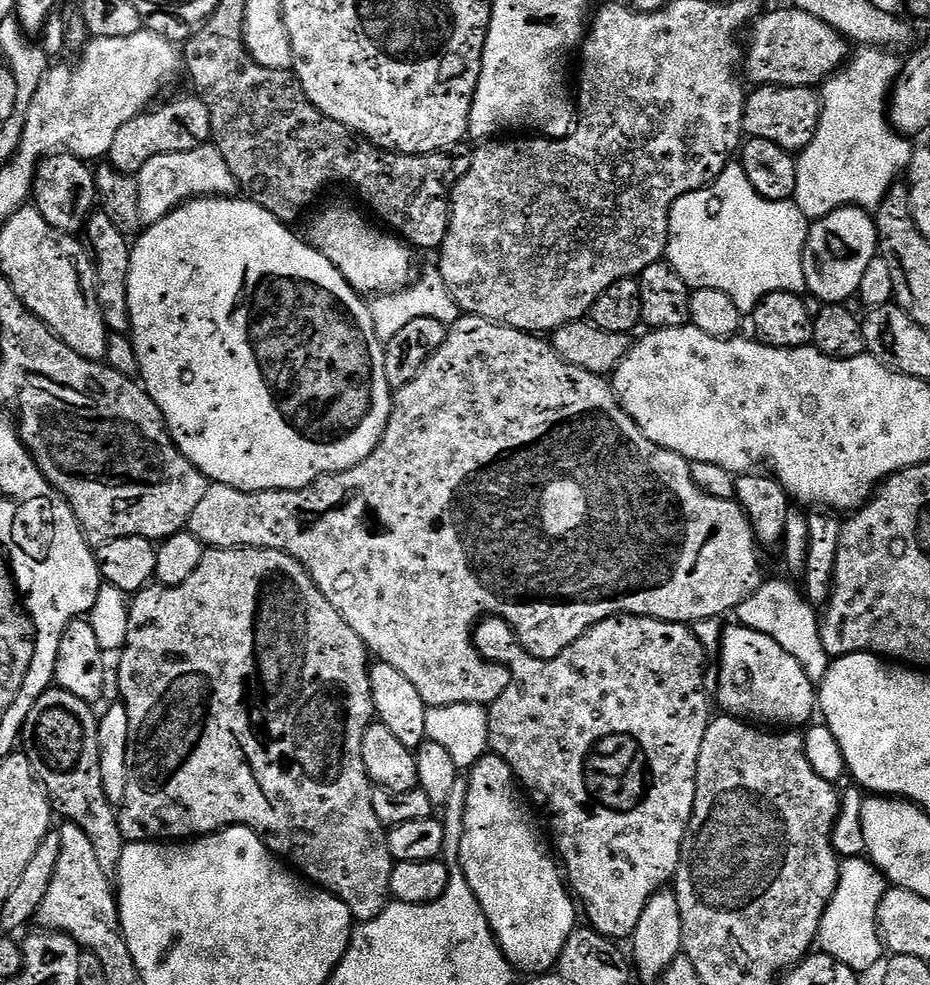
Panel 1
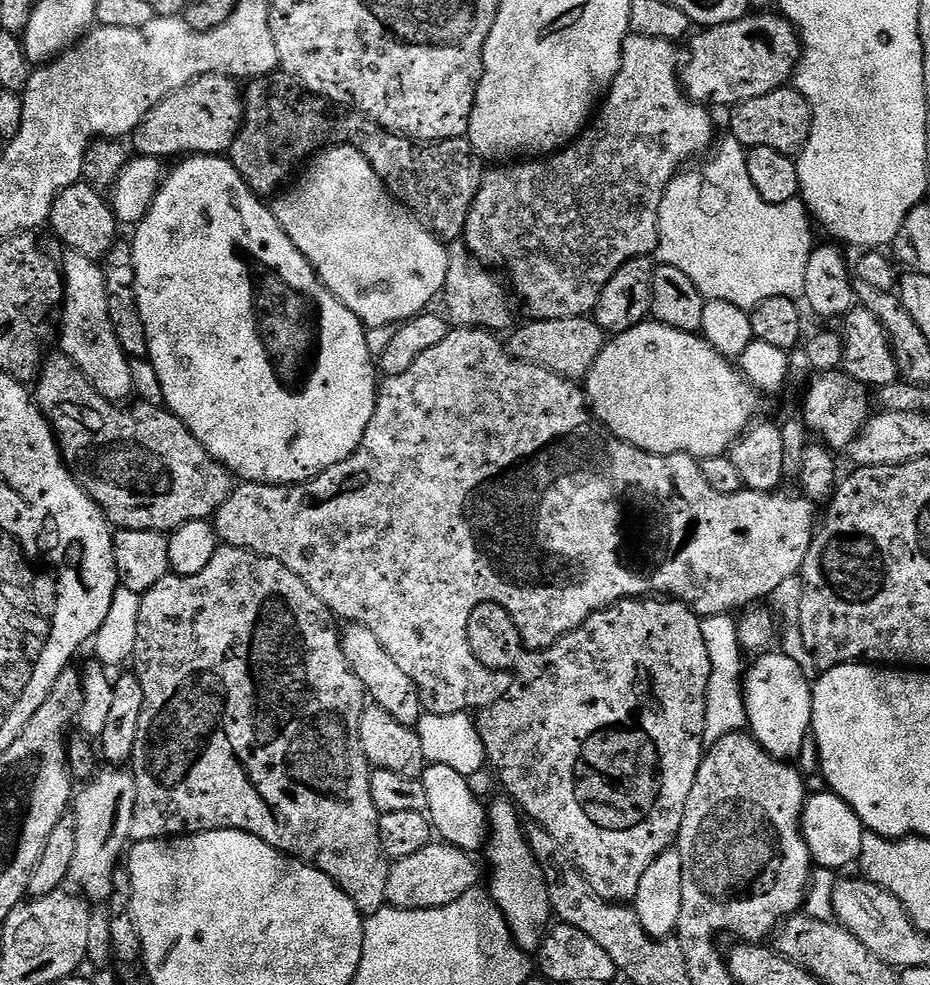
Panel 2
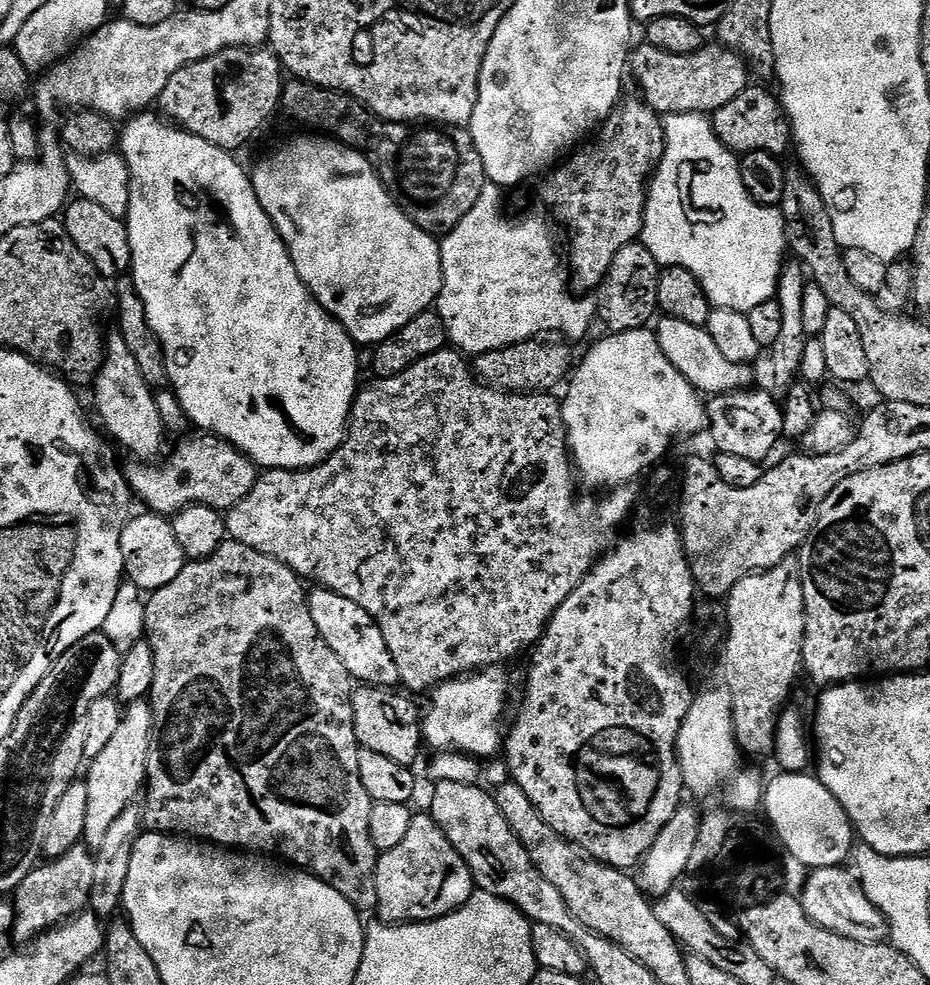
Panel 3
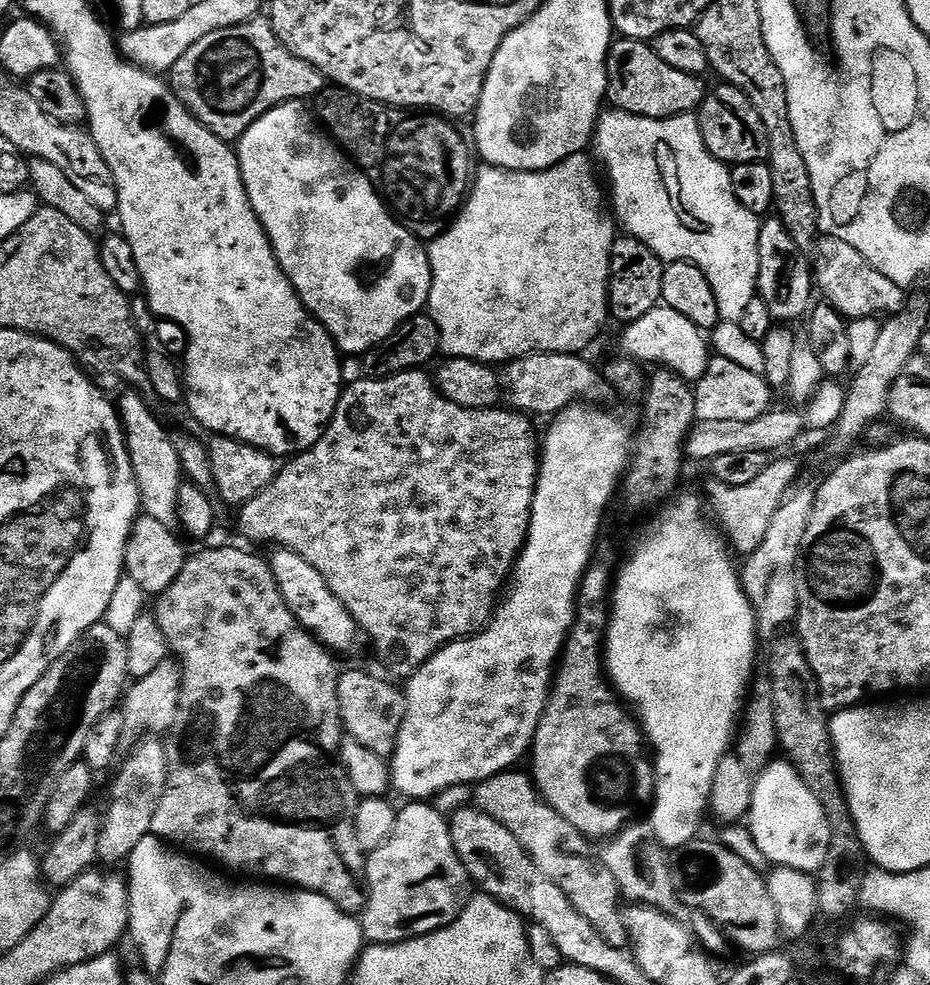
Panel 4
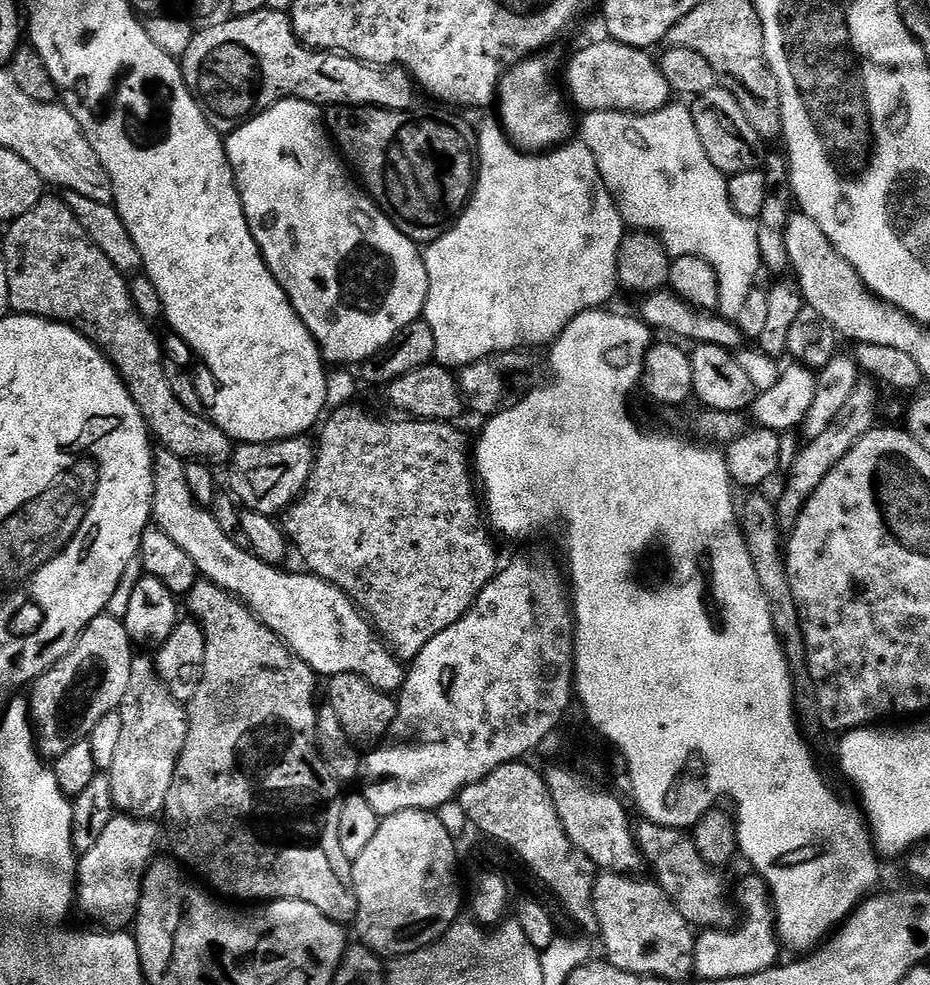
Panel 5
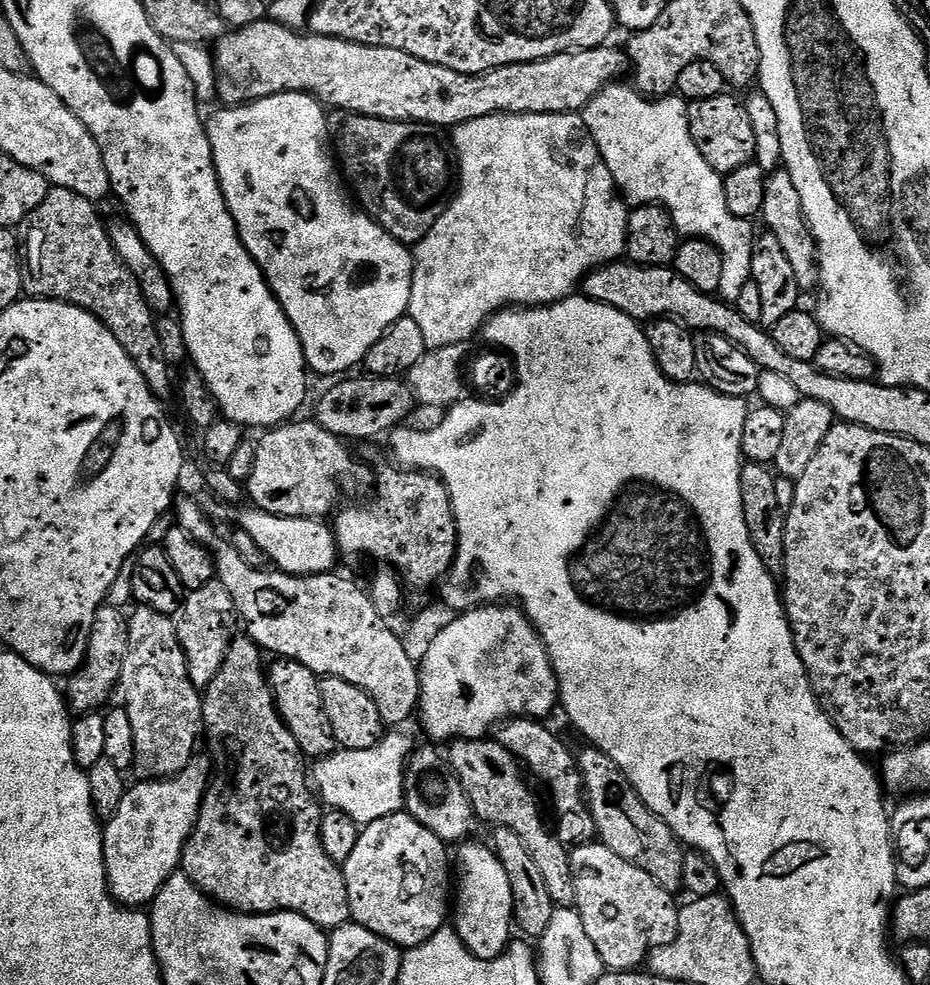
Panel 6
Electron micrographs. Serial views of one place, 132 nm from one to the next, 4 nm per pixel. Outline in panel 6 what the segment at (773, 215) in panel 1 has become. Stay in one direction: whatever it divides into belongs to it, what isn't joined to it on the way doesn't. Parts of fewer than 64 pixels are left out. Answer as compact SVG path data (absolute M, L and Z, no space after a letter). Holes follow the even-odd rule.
M613 82L603 88L588 103L582 113L583 127L588 129L595 151L604 159L608 175L618 189L624 191L629 205L659 204L667 208L676 223L676 231L688 238L708 240L722 253L722 286L719 295L725 301L734 302L742 294L742 286L752 280L752 245L754 243L754 226L752 220L740 220L726 206L724 193L724 176L715 172L702 158L688 125L688 104L679 95L669 94L659 98L649 98L635 87L627 88L624 82Z

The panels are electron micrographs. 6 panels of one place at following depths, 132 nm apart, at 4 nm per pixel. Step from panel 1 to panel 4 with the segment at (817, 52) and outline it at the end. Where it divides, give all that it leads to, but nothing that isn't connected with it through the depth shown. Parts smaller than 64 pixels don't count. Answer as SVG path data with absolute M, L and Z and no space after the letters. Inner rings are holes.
M617 39L608 53L607 103L613 109L645 116L651 120L669 120L671 116L695 113L706 95L705 81L699 76L673 70L654 54L651 43Z

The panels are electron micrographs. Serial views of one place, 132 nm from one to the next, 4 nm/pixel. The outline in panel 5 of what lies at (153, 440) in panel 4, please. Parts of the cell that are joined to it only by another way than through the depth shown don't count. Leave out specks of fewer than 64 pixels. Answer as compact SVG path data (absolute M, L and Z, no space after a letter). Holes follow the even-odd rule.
M163 450L157 451L155 457L152 520L155 527L190 554L203 579L241 600L269 630L280 636L295 656L312 668L317 677L358 674L379 692L399 693L406 675L401 661L370 623L369 617L342 589L303 571L283 572L283 567L262 562L249 549L234 546L211 511L192 496L186 482L185 461Z

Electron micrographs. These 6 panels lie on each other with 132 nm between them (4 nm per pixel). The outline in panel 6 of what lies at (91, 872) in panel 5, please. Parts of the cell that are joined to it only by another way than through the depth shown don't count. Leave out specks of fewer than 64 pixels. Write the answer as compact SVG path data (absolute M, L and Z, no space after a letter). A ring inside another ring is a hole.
M193 758L177 776L148 778L143 781L145 784L133 783L116 813L107 817L103 825L104 865L113 901L124 906L151 905L164 883L181 867L184 847L196 828L210 783L209 761L200 759Z

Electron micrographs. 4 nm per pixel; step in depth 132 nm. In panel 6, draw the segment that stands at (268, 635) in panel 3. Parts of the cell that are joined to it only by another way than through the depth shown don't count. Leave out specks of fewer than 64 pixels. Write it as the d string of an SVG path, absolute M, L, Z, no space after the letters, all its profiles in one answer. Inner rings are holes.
M237 635L235 639L233 639L232 645L228 648L228 654L222 664L222 670L218 672L218 678L214 678L214 682L210 682L210 686L206 689L203 689L202 692L202 699L204 701L204 727L206 729L206 744L208 740L209 746L212 747L213 757L211 756L211 759L214 761L214 764L214 759L216 759L216 764L218 767L221 768L222 771L232 771L232 784L216 784L216 782L209 783L208 793L206 793L206 795L204 796L204 801L202 802L202 806L200 807L200 817L198 818L198 822L196 823L196 828L192 831L192 836L190 839L188 839L187 844L184 847L182 871L184 875L187 876L188 879L191 880L192 883L195 884L201 892L204 893L205 896L211 898L213 901L215 901L215 903L229 910L243 912L245 914L263 914L266 912L297 912L298 914L302 914L304 917L306 917L306 919L310 922L314 922L317 926L319 926L319 928L325 930L341 928L342 925L347 924L349 923L349 921L352 920L352 911L350 910L350 902L348 901L348 891L346 890L346 882L344 881L344 874L341 865L334 863L334 861L329 858L329 856L326 854L326 850L324 849L324 843L322 842L322 838L320 837L320 828L322 825L322 811L320 812L320 808L322 809L322 804L321 801L318 799L317 793L314 791L313 785L310 783L309 769L308 772L306 769L304 769L306 757L304 753L300 751L300 747L298 746L298 742L294 738L294 734L288 728L287 724L284 723L284 719L280 717L280 711L276 708L276 699L272 697L272 686L270 683L269 673L266 671L266 664L264 668L264 659L266 659L265 653L262 651L260 645L257 644L255 640L249 638L247 635L244 636Z

